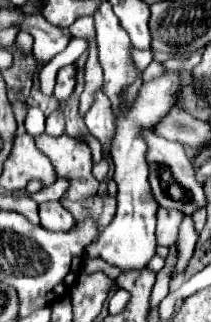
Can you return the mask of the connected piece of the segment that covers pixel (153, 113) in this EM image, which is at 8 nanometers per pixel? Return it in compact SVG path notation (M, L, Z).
M163 72L163 76L151 82L145 82L141 86L141 92L135 104L129 108L129 112L117 118L117 134L113 138L113 148L111 148L111 158L115 164L113 178L119 188L117 214L111 220L111 224L103 230L97 244L89 246L87 252L99 254L107 264L121 268L121 272L147 268L147 262L155 256L155 212L159 204L155 202L149 182L147 182L147 174L149 174L149 168L145 162L147 144L141 138L141 128L153 130L153 126L169 112L169 108L175 104L177 86L179 86L177 74Z

